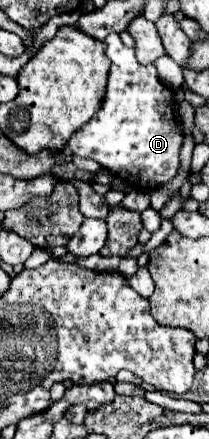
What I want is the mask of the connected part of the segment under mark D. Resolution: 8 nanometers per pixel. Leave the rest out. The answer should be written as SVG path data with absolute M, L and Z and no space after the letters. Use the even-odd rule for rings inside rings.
M109 34L105 44L111 70L103 104L99 112L71 136L69 150L75 156L99 162L115 174L123 174L119 178L133 186L157 188L167 184L179 172L179 148L183 142L181 126L175 120L175 94L161 82L153 64L143 66L135 60L135 50L123 46L119 34Z

